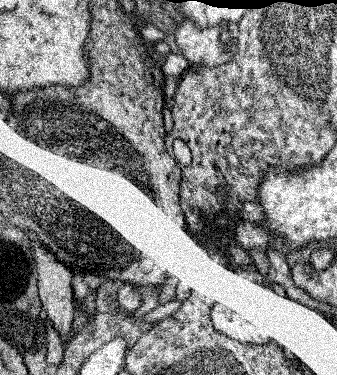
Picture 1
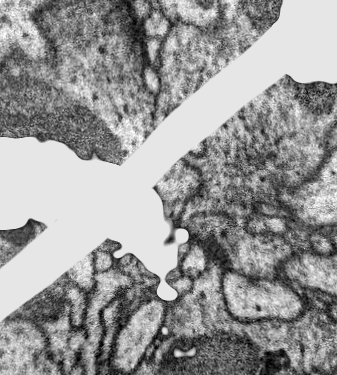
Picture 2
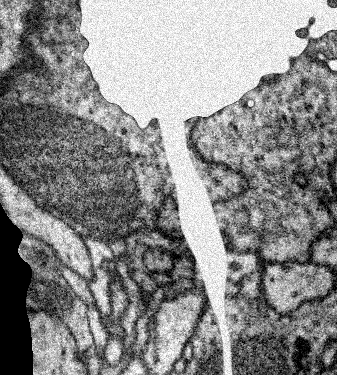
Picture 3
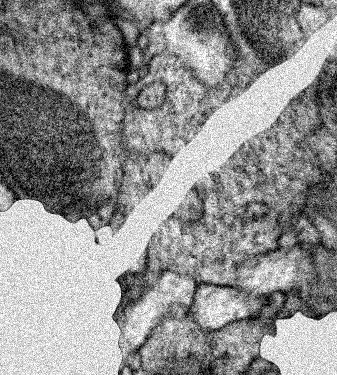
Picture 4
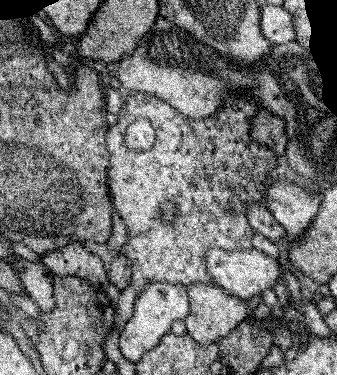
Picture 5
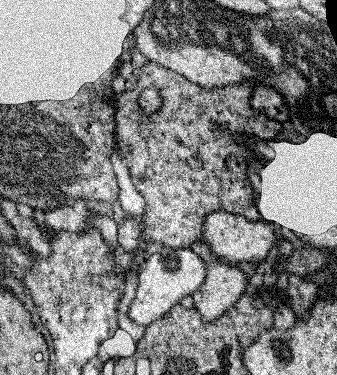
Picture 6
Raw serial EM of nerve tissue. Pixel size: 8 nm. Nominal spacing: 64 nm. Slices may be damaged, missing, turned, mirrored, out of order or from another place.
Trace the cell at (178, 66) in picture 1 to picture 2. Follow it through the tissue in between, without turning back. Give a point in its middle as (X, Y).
(157, 25)

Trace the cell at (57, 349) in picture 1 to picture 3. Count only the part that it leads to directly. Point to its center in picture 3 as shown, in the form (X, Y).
(80, 285)

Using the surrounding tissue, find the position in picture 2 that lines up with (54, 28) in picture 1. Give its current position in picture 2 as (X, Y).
(26, 8)

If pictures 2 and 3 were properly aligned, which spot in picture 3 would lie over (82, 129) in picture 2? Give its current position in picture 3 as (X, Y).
(97, 144)

